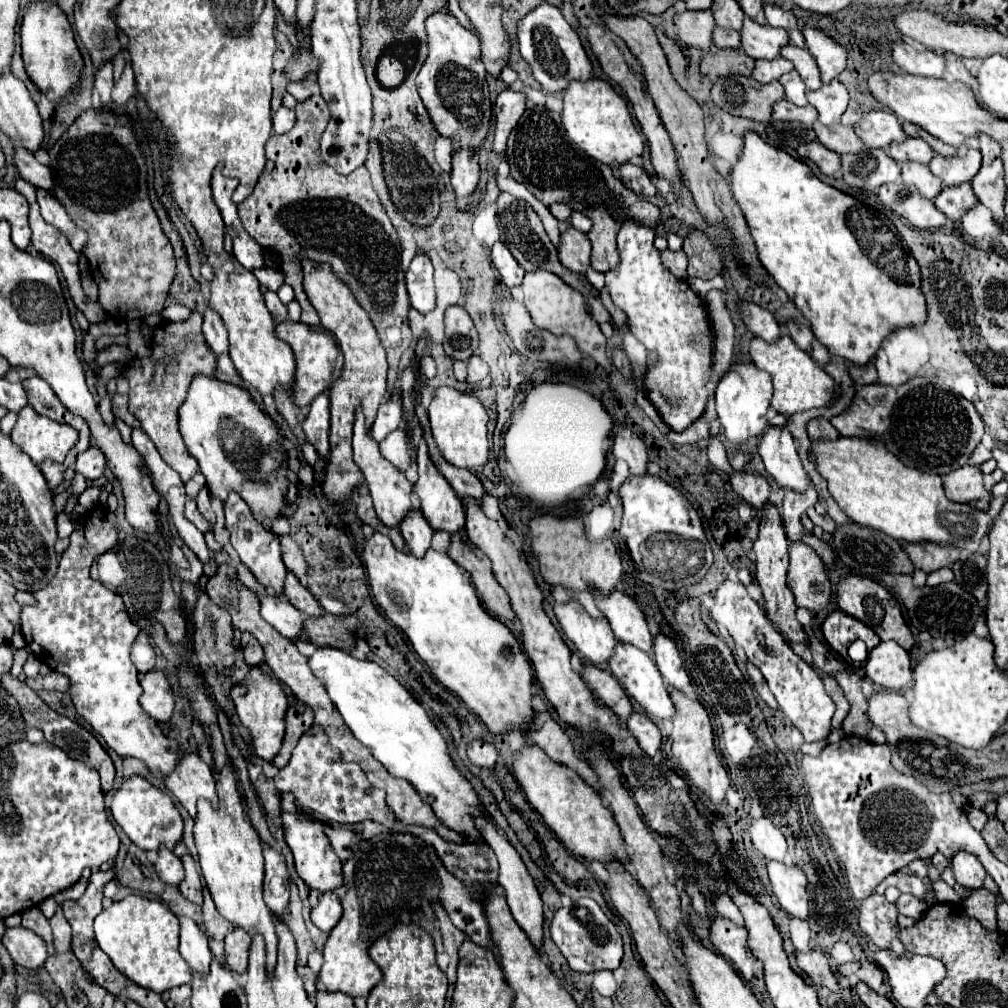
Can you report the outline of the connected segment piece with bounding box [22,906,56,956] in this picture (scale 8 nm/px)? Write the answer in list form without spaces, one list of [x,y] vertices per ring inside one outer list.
[[[38,906],[30,908],[26,914],[22,914],[22,926],[28,928],[28,930],[34,930],[38,936],[44,938],[46,946],[50,948],[50,956],[56,954],[56,950],[54,950],[54,936],[52,936],[50,924],[48,924],[48,918],[42,914],[42,910]]]

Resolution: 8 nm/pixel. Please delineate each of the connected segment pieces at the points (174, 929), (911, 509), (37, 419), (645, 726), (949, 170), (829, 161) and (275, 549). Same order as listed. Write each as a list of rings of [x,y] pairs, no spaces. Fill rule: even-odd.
[[[126,896],[114,902],[94,922],[96,942],[112,964],[138,986],[158,994],[192,980],[190,966],[178,952],[178,930],[178,918],[164,904],[142,896]]]
[[[838,436],[836,440],[818,438],[810,444],[808,458],[814,462],[820,476],[828,482],[830,496],[838,502],[850,520],[862,526],[872,526],[898,540],[916,538],[918,542],[928,540],[942,546],[952,544],[968,552],[978,550],[982,536],[990,530],[988,514],[978,512],[986,510],[990,502],[990,492],[982,482],[982,472],[978,466],[962,466],[940,478],[938,474],[922,472],[902,464],[898,456],[886,450],[882,440],[862,440],[858,436]]]
[[[30,404],[18,412],[18,420],[10,436],[36,464],[46,458],[64,462],[68,450],[78,442],[76,428],[36,414]]]
[[[632,712],[630,718],[628,718],[628,728],[634,732],[634,736],[638,738],[638,744],[640,748],[648,754],[648,756],[654,756],[660,748],[660,730],[656,728],[656,724],[644,714],[644,712]]]
[[[968,146],[966,152],[962,156],[934,156],[930,160],[930,170],[942,178],[942,182],[946,186],[956,186],[956,184],[962,184],[962,182],[970,182],[978,168],[980,168],[980,152],[978,148],[974,146]]]
[[[818,140],[808,142],[808,144],[802,144],[802,146],[798,148],[798,154],[800,154],[802,158],[812,160],[812,162],[822,170],[822,174],[832,176],[834,172],[840,170],[840,156],[838,156],[836,152],[828,150],[828,148],[826,148],[824,144],[820,144]]]
[[[230,494],[230,498],[224,504],[226,510],[226,530],[230,532],[230,542],[236,548],[240,560],[248,566],[248,570],[256,576],[256,580],[274,590],[276,596],[280,596],[284,592],[284,580],[286,580],[286,566],[282,562],[280,556],[280,540],[276,534],[272,534],[270,530],[266,530],[262,524],[258,524],[252,514],[248,504],[238,496],[238,494]]]

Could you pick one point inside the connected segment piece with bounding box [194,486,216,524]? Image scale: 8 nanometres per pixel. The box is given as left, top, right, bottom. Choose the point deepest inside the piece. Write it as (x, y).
(203, 499)

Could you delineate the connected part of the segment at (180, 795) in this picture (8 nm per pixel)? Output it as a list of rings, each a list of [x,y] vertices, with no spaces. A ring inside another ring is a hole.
[[[184,752],[164,784],[192,818],[196,816],[198,798],[210,798],[210,802],[216,798],[214,772],[196,752]]]

